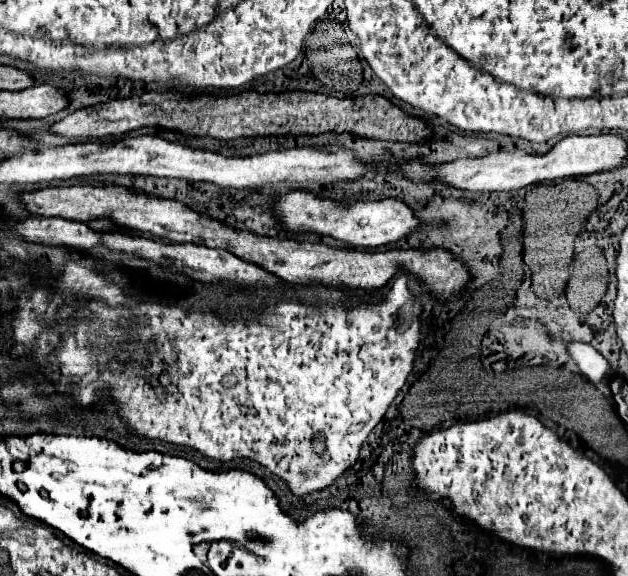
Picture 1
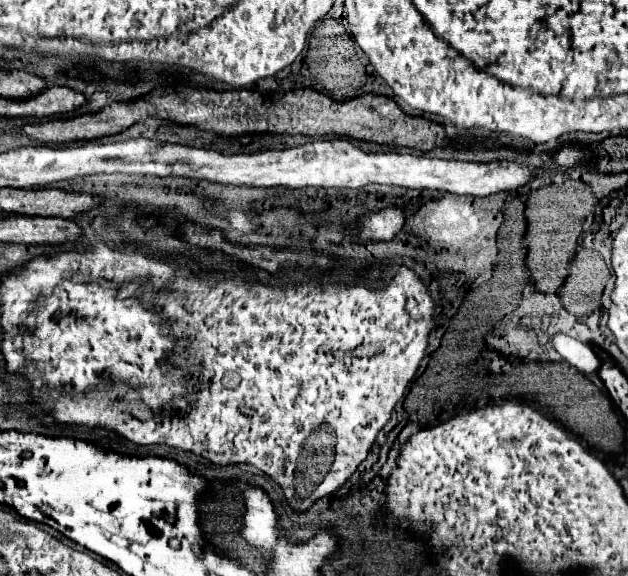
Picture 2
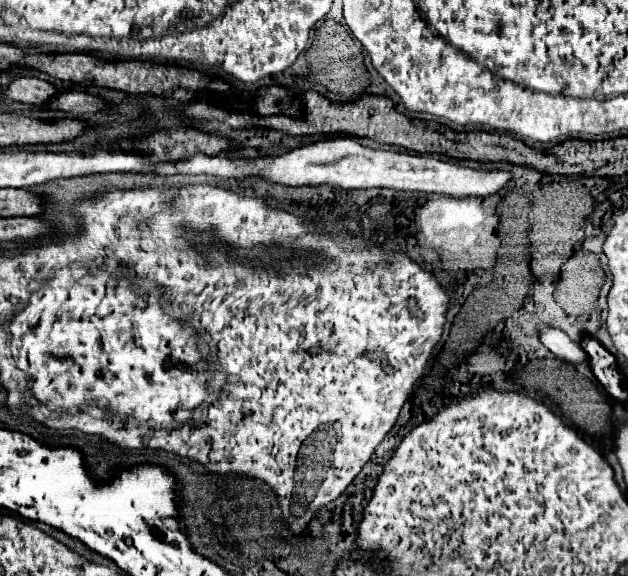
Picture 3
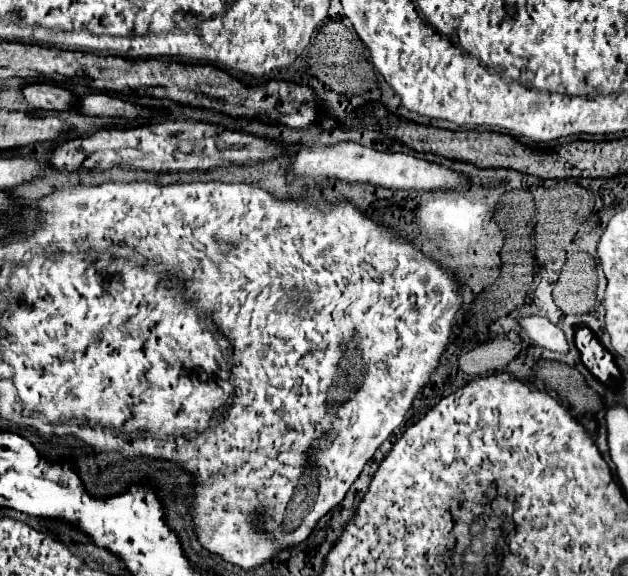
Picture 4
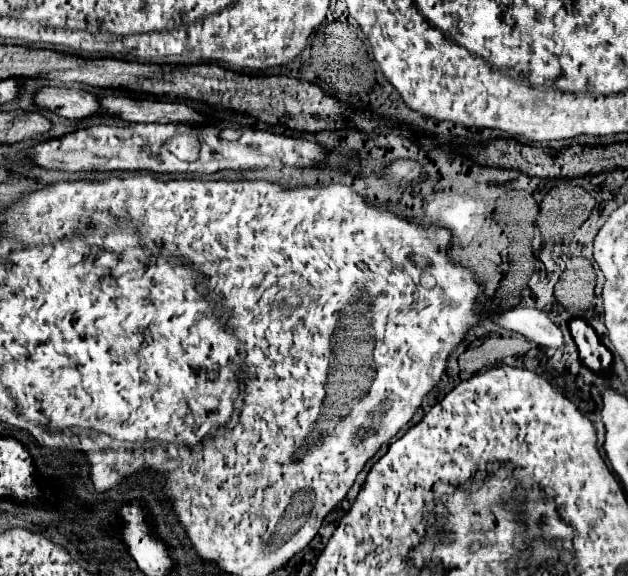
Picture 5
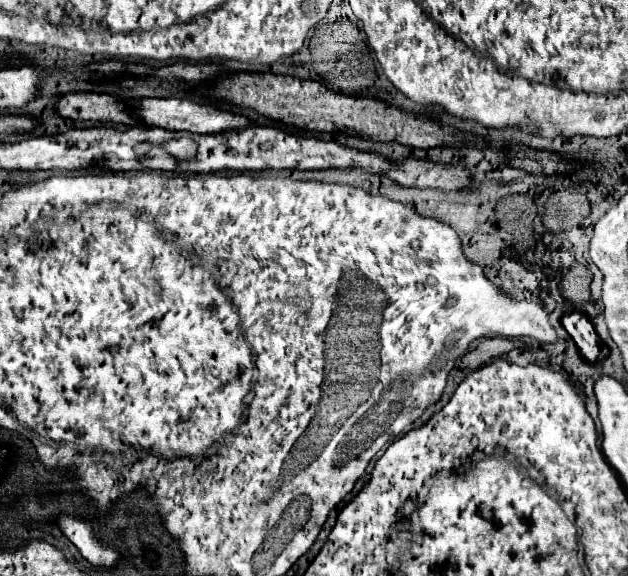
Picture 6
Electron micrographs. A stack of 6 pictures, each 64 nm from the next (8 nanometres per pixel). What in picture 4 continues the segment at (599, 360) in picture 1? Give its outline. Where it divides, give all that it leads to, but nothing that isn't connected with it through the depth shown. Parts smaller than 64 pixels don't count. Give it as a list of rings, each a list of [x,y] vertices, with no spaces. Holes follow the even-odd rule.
[[[530,314],[518,318],[518,324],[528,334],[528,338],[538,346],[552,352],[562,352],[562,354],[568,352],[568,342],[564,338],[564,332],[558,326],[554,326],[548,318]]]

